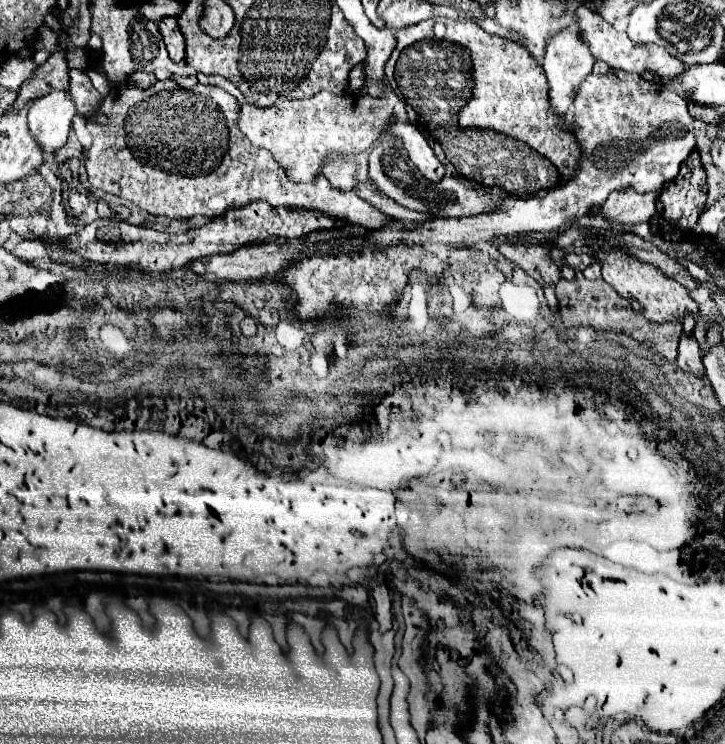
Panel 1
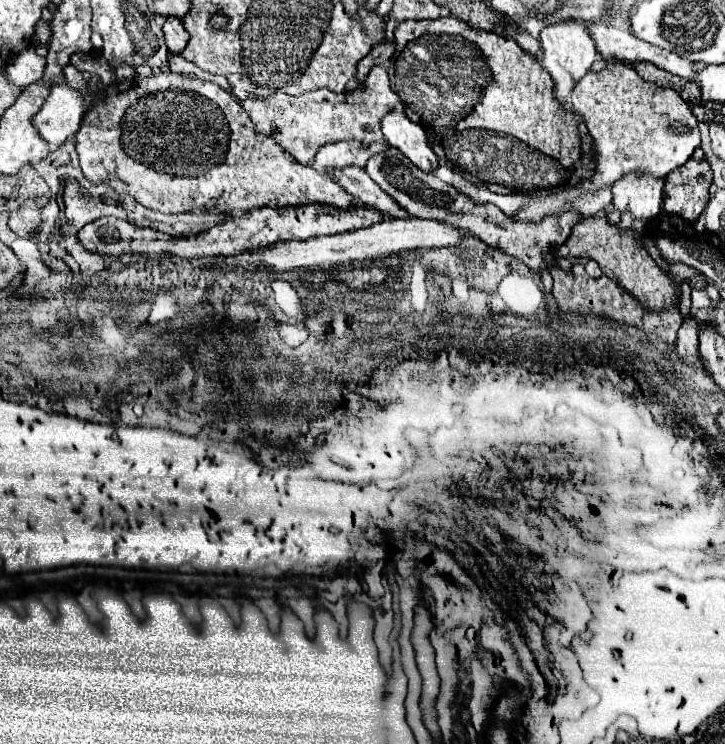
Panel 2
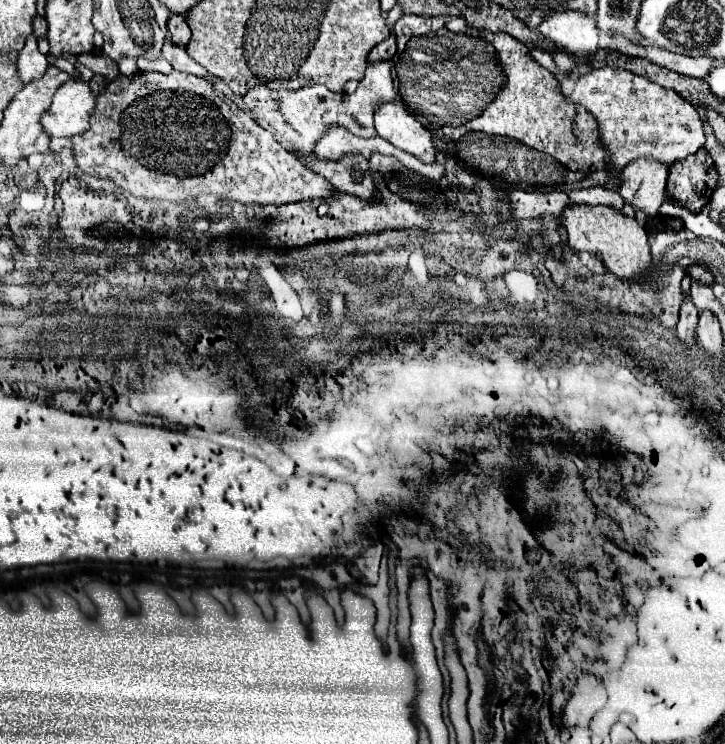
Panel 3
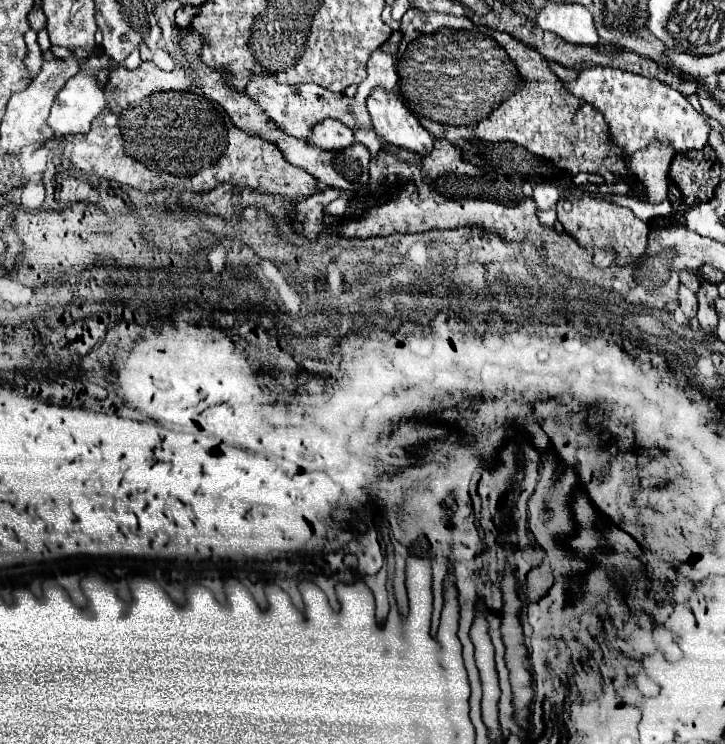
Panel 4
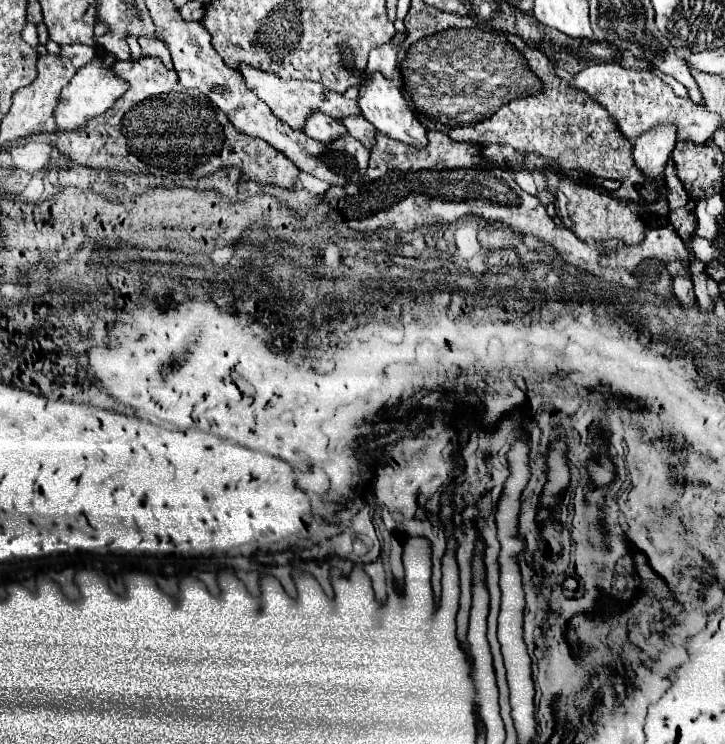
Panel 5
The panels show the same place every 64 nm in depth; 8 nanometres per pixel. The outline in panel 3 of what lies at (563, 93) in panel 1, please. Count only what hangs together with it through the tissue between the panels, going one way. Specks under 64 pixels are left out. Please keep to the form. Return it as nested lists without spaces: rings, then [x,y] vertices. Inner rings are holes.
[[[552,12],[538,30],[548,42],[552,42],[548,50],[562,76],[570,76],[576,68],[588,64],[598,50],[598,28],[594,26],[592,18],[582,12]]]

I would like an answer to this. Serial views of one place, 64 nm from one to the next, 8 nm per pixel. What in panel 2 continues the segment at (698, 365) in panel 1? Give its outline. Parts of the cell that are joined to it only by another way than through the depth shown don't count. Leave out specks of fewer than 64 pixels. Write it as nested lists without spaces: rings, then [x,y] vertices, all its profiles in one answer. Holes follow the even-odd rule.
[[[696,318],[684,320],[682,328],[678,330],[676,350],[678,350],[680,362],[684,362],[688,366],[694,366],[696,362],[700,362],[700,356],[698,356],[698,322],[696,322]]]

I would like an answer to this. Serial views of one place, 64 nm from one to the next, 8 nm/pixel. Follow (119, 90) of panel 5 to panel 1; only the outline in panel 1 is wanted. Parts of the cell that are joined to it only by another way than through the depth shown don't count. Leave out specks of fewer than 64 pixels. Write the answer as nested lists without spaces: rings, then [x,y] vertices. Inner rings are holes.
[[[50,92],[32,104],[28,110],[28,128],[44,154],[52,154],[66,144],[74,116],[76,108],[68,92]]]

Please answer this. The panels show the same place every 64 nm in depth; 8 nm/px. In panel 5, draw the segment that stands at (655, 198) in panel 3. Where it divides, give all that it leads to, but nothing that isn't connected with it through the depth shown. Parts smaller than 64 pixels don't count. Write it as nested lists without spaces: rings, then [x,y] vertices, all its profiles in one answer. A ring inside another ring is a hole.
[[[658,126],[658,128],[642,134],[634,144],[632,156],[634,156],[636,168],[640,168],[640,172],[654,182],[654,186],[660,190],[660,194],[664,192],[664,164],[668,164],[674,146],[676,146],[676,130],[672,126]]]

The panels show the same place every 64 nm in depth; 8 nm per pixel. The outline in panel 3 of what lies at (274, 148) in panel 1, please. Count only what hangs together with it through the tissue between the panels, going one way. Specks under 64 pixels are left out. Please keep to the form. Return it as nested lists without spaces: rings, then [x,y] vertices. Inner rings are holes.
[[[376,62],[366,68],[366,76],[360,80],[354,94],[346,92],[330,92],[326,86],[310,86],[300,90],[270,90],[264,84],[258,84],[244,96],[244,108],[252,114],[252,118],[268,130],[274,132],[276,140],[284,144],[292,154],[298,154],[300,158],[310,156],[316,148],[316,140],[328,132],[328,124],[340,124],[342,128],[348,128],[354,136],[360,138],[374,138],[374,112],[376,104],[380,100],[396,100],[394,82],[390,76],[392,62]]]

